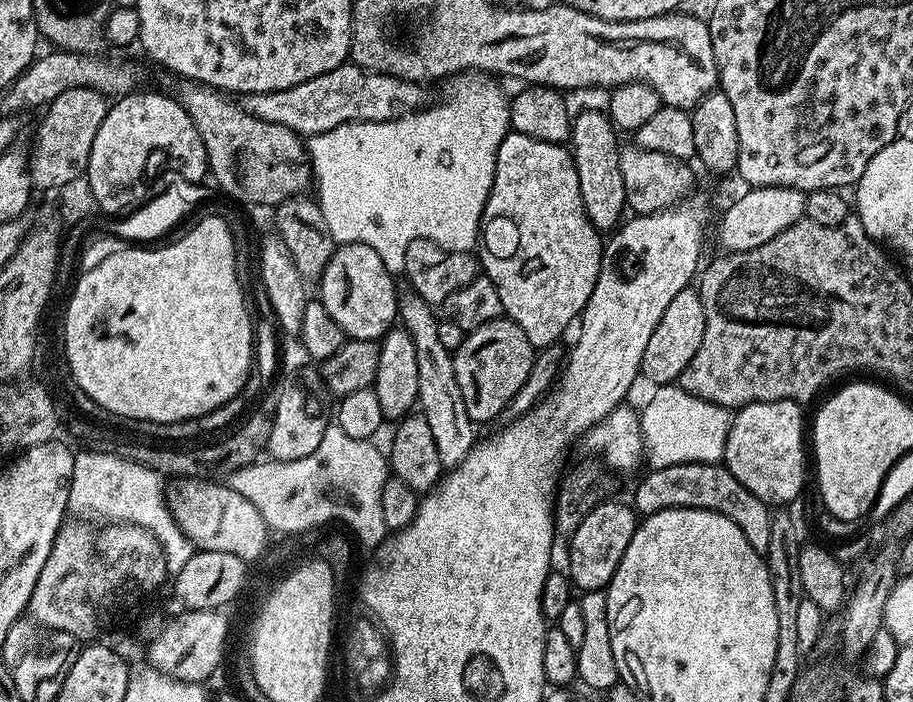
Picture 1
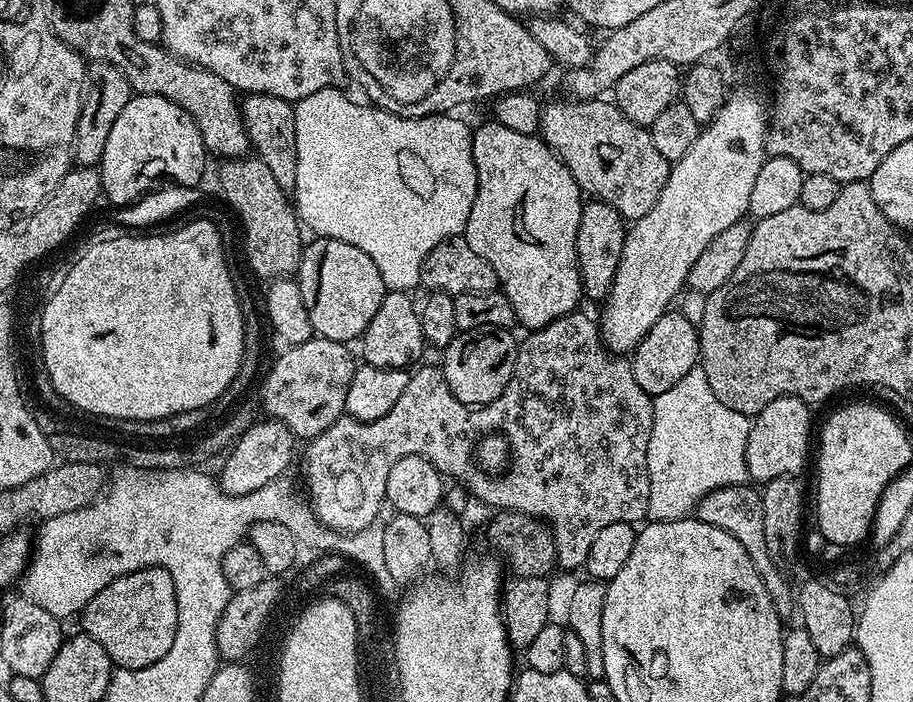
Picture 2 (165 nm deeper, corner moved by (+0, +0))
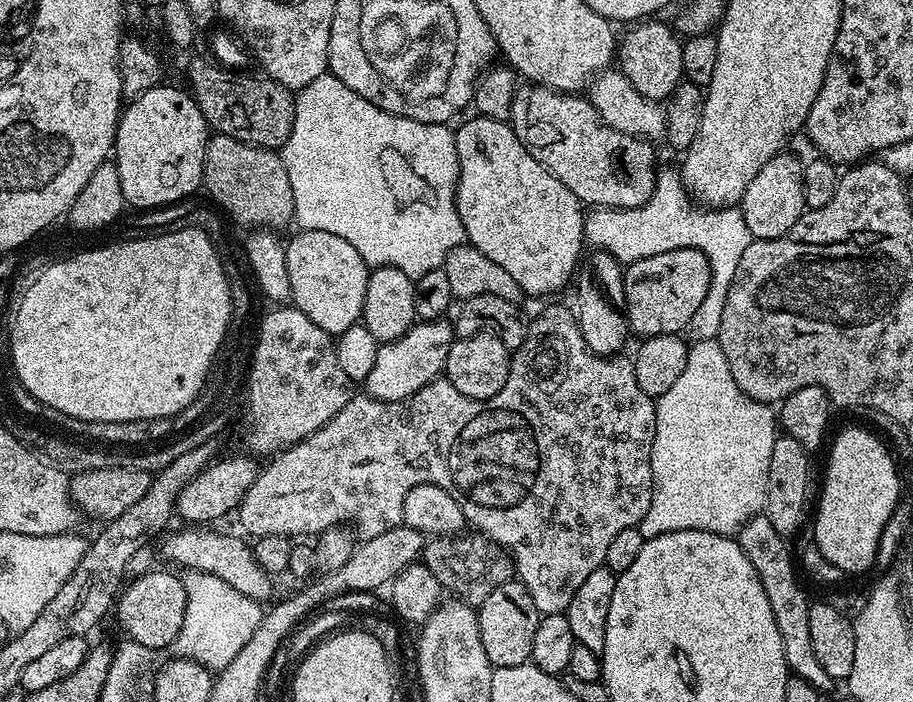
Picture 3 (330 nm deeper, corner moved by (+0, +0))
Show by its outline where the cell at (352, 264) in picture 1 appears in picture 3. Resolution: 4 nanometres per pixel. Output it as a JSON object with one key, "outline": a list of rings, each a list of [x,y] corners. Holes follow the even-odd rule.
{"outline":[[[300,230],[286,244],[286,270],[290,273],[291,303],[314,326],[322,326],[329,336],[335,338],[350,330],[363,317],[366,302],[366,282],[370,266],[338,234],[326,234],[326,230]]]}

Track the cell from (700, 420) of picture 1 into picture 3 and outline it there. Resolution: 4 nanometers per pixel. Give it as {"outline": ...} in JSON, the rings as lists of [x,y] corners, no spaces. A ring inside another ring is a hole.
{"outline":[[[719,339],[698,340],[689,347],[686,354],[686,367],[682,374],[674,381],[670,390],[662,394],[656,400],[656,433],[654,434],[654,446],[652,447],[652,501],[650,510],[642,518],[639,530],[645,540],[661,536],[667,532],[678,530],[702,530],[713,532],[719,536],[732,536],[739,533],[740,527],[750,517],[763,513],[766,502],[766,486],[770,474],[770,454],[774,451],[774,442],[778,435],[778,412],[773,405],[763,404],[738,390],[738,382],[734,382],[734,374],[730,374],[730,365],[726,362],[726,354],[722,354],[722,346]]]}

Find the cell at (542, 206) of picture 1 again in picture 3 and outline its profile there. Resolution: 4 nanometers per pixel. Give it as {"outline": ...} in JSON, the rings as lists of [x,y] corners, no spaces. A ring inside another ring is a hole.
{"outline":[[[479,114],[473,115],[473,117],[473,120],[466,121],[460,129],[457,127],[454,132],[456,149],[458,150],[458,166],[460,167],[458,182],[456,183],[456,209],[458,210],[458,218],[462,218],[467,243],[478,249],[482,254],[486,254],[486,258],[490,258],[490,262],[498,262],[498,266],[502,266],[502,270],[506,270],[506,274],[510,274],[510,278],[514,278],[514,282],[518,282],[520,291],[525,297],[548,296],[551,292],[558,291],[567,280],[569,283],[581,263],[582,255],[580,256],[580,251],[586,248],[584,239],[585,209],[576,195],[570,190],[566,190],[566,186],[562,186],[562,182],[558,182],[558,178],[554,178],[554,174],[550,174],[550,170],[542,167],[526,150],[526,146],[522,146],[522,142],[518,142],[511,123],[486,118]]]}

